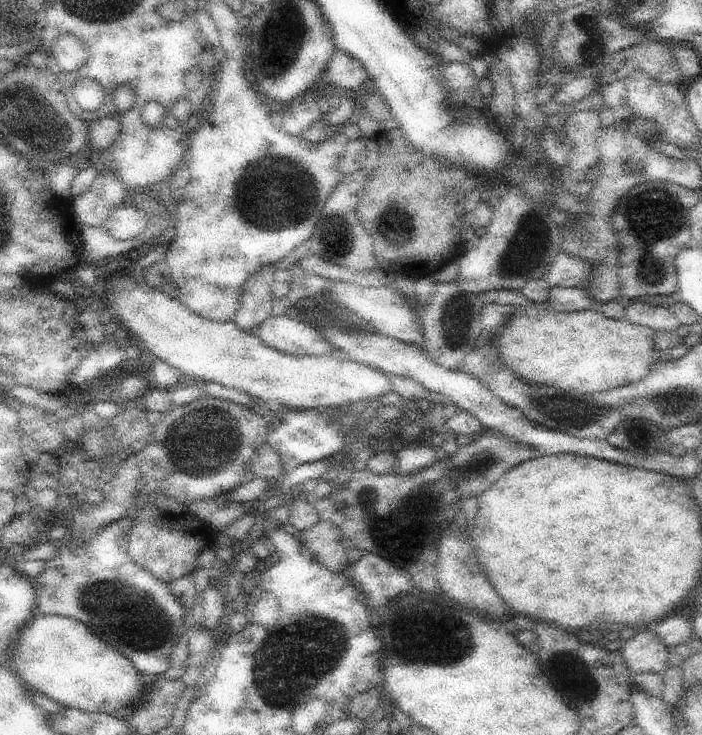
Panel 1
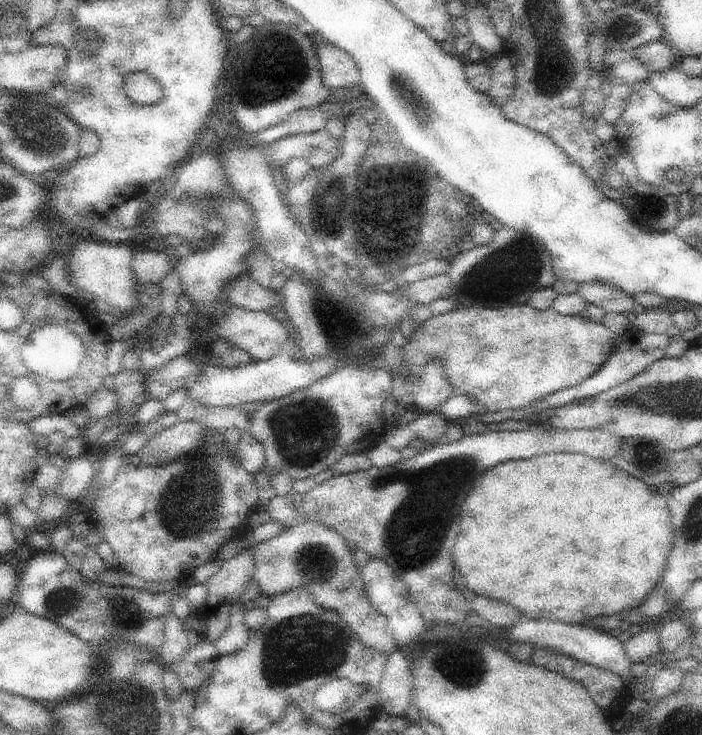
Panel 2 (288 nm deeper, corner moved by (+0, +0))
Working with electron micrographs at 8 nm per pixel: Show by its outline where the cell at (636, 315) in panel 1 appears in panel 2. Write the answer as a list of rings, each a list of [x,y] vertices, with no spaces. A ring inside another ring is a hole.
[[[663,308],[657,310],[637,310],[631,316],[633,330],[643,330],[645,334],[665,334],[669,338],[677,336],[681,330],[673,322],[673,314],[665,312]]]

